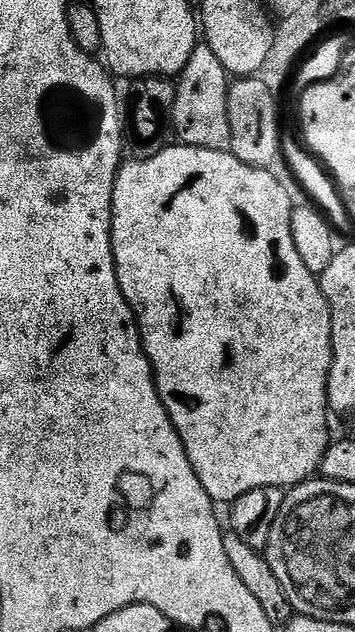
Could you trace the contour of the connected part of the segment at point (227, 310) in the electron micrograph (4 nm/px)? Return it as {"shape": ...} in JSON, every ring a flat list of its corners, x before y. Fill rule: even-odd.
{"shape":[[168,144,163,147,161,152,157,152,157,156,152,158,137,158,124,161,123,165,119,167,119,175,113,188,111,247,115,257,115,271,117,272,119,287,125,296,125,300,131,305,132,312,135,313,135,322,139,326,139,335,143,341,147,358,151,362,151,370,155,373,155,387,161,396,163,407,167,409,167,415,171,418,171,423,175,425,177,432,181,436,183,447,189,456,189,464,193,464,193,472,197,472,197,480,201,480,201,488,205,488,207,495,216,504,222,504,222,502,224,504,233,503,241,496,245,496,245,492,253,492,253,488,269,488,270,486,290,488,292,486,300,486,303,482,316,477,321,460,325,456,329,445,329,437,327,438,327,414,329,415,327,381,329,380,331,361,333,360,331,309,325,300,322,288,319,287,318,277,313,272,309,272,309,268,305,268,300,254,297,253,297,244,293,244,293,228,291,227,293,201,291,202,290,196,287,195,286,188,271,173,270,169,261,166,250,166,241,160,237,160,237,156,230,152,193,148,192,146,184,146,182,144]]}

